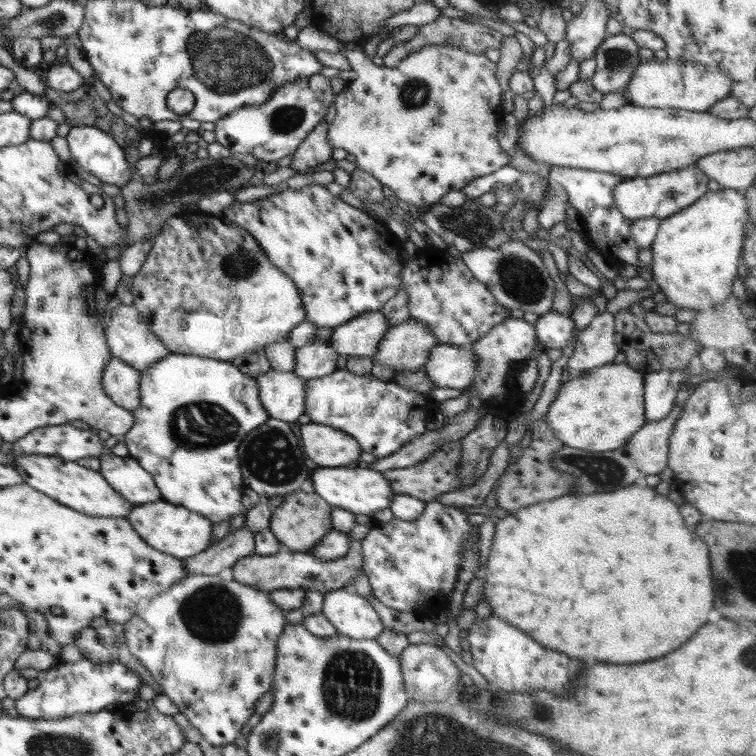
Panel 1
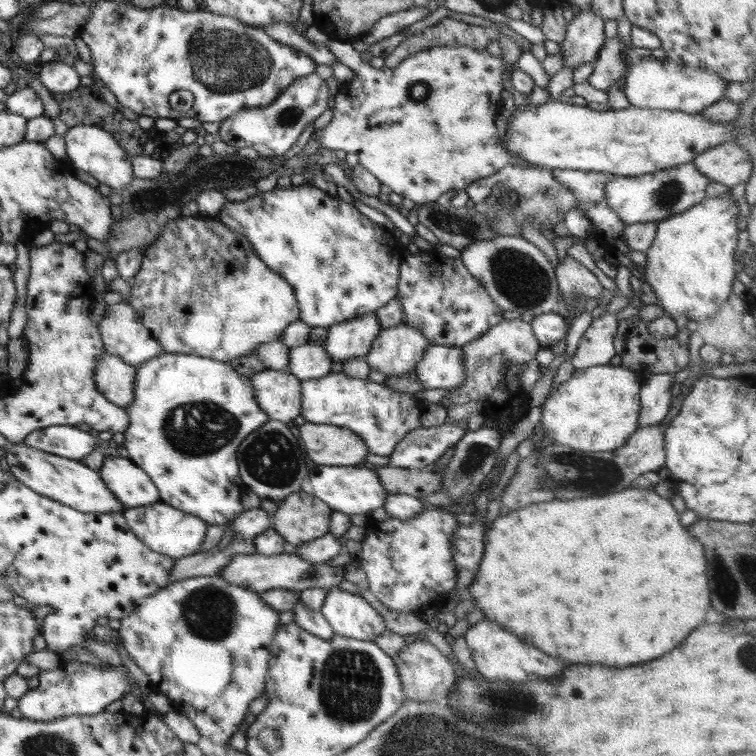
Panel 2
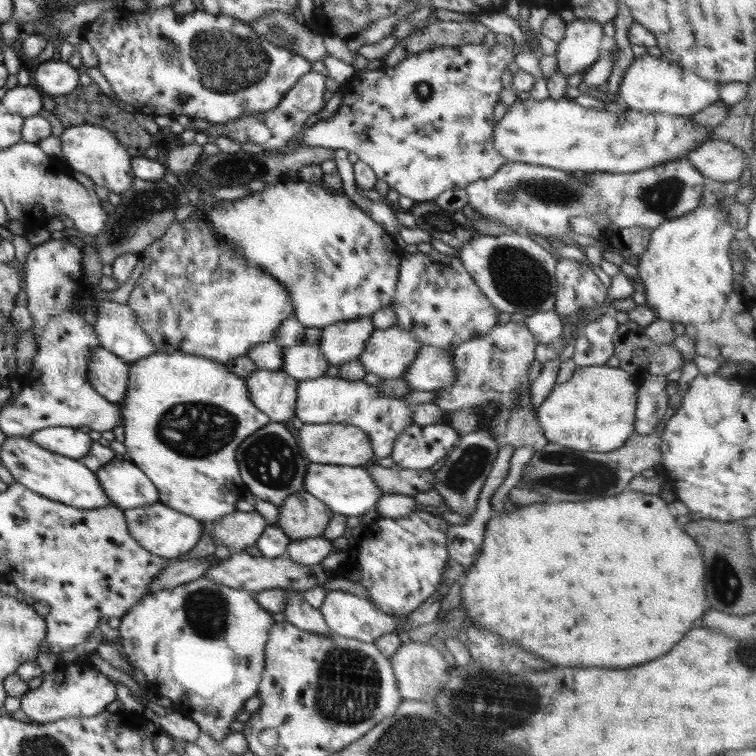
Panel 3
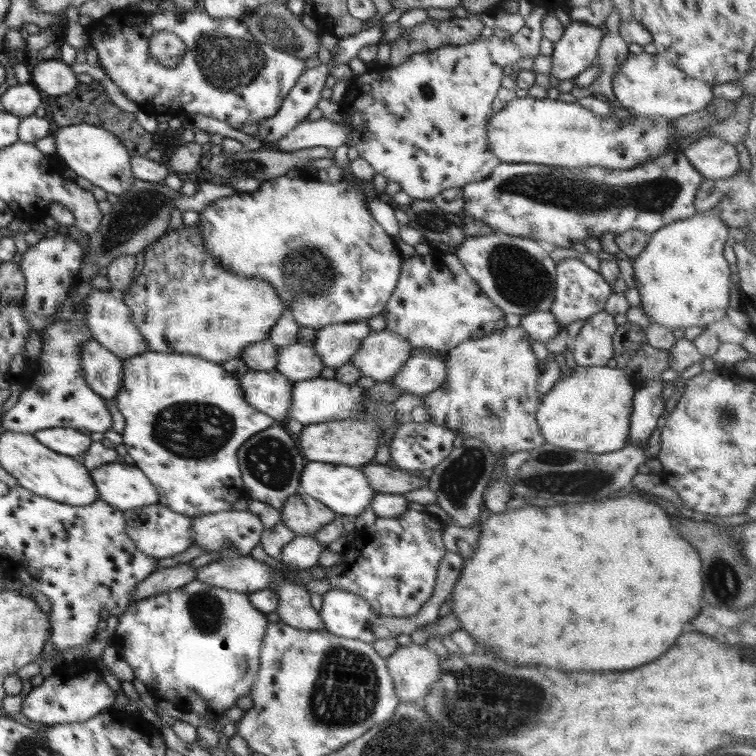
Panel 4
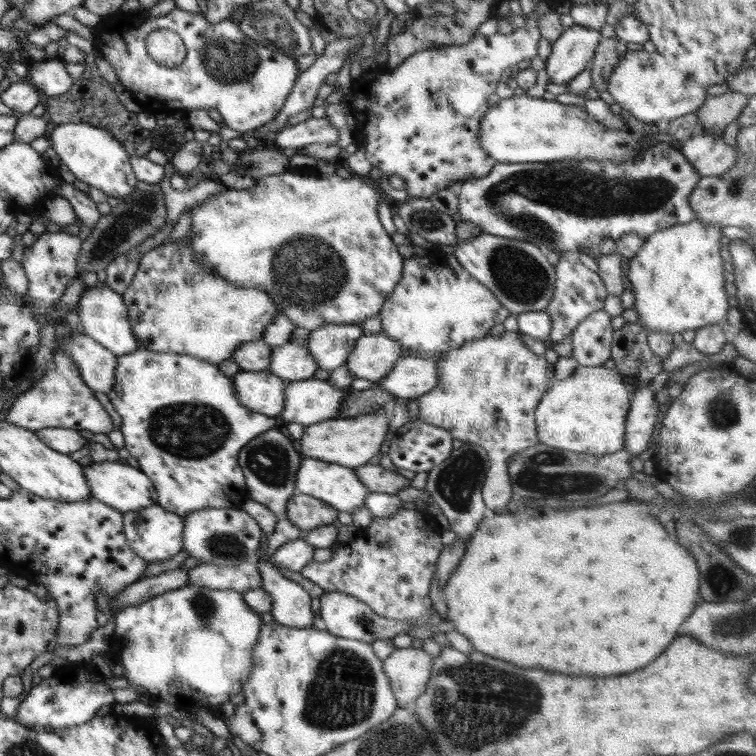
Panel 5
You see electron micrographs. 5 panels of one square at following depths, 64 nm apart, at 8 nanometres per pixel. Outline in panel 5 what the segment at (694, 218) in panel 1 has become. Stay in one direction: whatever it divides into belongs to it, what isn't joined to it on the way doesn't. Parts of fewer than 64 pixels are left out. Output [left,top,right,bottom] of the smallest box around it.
[627,218,730,334]

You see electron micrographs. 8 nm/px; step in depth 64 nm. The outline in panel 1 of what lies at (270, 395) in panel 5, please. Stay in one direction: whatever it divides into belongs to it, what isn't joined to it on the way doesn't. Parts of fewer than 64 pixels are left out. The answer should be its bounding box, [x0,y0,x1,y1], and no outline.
[256,369,306,422]

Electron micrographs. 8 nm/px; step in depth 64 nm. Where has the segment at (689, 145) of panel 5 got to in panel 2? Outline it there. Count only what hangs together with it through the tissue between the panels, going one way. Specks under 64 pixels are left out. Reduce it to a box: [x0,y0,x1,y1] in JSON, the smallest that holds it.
[693,143,754,189]

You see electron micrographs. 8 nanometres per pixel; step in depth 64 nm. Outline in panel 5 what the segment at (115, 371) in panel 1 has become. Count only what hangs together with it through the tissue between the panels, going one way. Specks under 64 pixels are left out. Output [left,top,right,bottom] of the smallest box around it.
[60,332,117,394]

